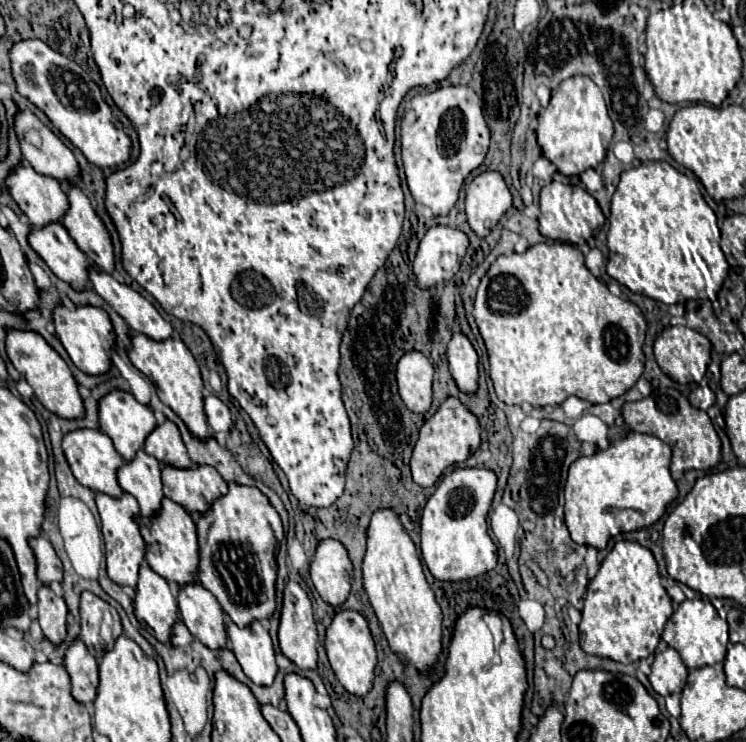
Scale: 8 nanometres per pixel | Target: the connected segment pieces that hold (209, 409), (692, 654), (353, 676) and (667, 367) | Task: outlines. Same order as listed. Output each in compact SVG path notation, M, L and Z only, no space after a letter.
M214 394L204 398L204 412L206 412L206 420L214 432L226 434L232 428L232 416L230 416L228 406Z
M694 598L684 600L676 612L670 616L670 620L664 626L662 640L674 648L684 664L694 670L702 666L714 666L716 662L722 662L726 656L726 644L728 644L728 623L718 616L716 608L706 598Z
M342 610L334 616L332 624L326 628L326 654L330 660L330 666L338 678L338 682L356 696L364 696L372 688L374 678L374 666L376 666L376 650L374 640L368 630L368 622L364 616L356 610Z
M670 326L658 334L654 356L660 370L674 382L700 382L710 364L710 340L686 326Z

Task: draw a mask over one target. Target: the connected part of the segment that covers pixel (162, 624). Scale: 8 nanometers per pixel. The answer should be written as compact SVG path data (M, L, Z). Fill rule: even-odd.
M148 564L140 566L134 596L134 616L138 618L140 626L160 642L168 642L170 628L178 620L178 602L168 582Z

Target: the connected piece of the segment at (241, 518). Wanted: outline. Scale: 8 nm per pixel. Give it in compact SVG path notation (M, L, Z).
M228 482L228 492L204 514L196 514L196 532L200 546L198 580L208 588L230 620L244 628L252 620L270 618L276 608L274 582L276 582L276 536L270 516L278 516L264 492L256 486L242 486Z

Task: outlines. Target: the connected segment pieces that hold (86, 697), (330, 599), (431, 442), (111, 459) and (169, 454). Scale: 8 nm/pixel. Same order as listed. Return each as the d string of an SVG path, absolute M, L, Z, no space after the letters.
M76 640L64 658L66 672L72 682L72 696L76 702L90 706L96 700L98 686L98 662L92 654L88 654L86 646Z
M326 538L318 544L310 562L310 578L324 602L340 606L350 594L352 562L342 542Z
M458 398L444 400L438 412L420 428L420 436L416 440L410 460L414 482L424 488L432 486L448 466L464 462L480 446L480 432L482 428L478 418Z
M78 428L74 432L68 432L62 440L62 448L66 454L66 460L76 476L76 480L94 490L94 492L104 492L110 496L120 496L122 488L116 482L116 470L124 464L124 460L120 458L120 454L116 452L112 440L102 432L102 430L90 430L90 428Z
M168 418L148 434L144 442L144 452L152 454L160 464L170 464L178 468L192 466L192 460L188 458L180 430Z

